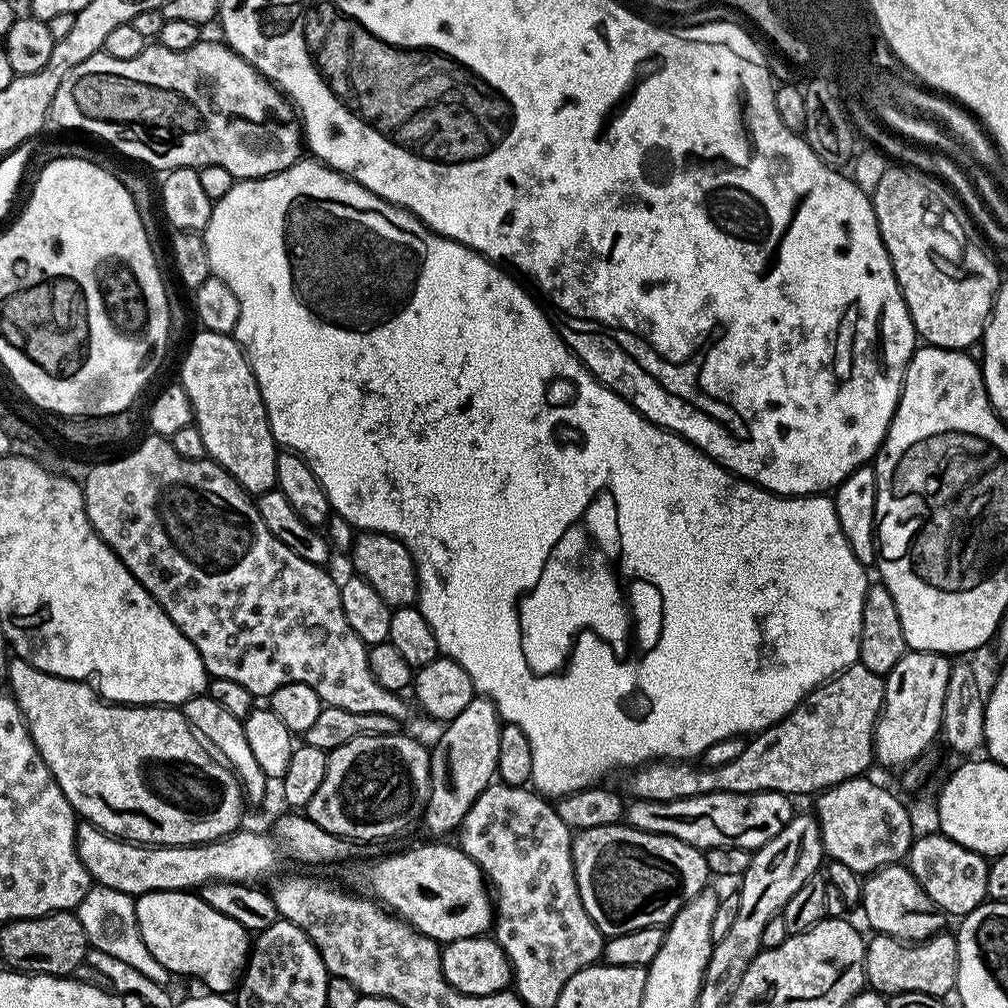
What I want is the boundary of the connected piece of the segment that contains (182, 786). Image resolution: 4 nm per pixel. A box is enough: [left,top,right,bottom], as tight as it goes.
[6,658,246,846]

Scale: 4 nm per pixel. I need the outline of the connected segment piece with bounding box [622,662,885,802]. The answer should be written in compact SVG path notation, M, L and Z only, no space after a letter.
M860 663L850 665L844 672L839 672L833 676L827 684L821 684L819 688L815 688L812 693L806 697L802 703L795 708L788 716L787 720L779 720L777 724L772 724L764 729L755 738L749 739L744 745L742 754L738 754L738 758L734 758L734 762L729 764L719 764L717 768L706 768L696 762L677 762L675 760L654 760L651 764L641 764L639 768L629 771L628 776L624 780L623 795L628 798L637 800L649 800L650 802L670 802L671 800L685 800L686 798L694 798L702 794L710 794L711 792L782 792L785 794L797 794L796 792L812 792L811 794L819 794L825 788L833 788L835 784L841 784L847 780L852 780L855 776L864 776L868 767L874 764L874 741L876 739L876 722L880 719L880 710L884 707L884 681L885 677L874 674L874 670L866 670L866 666Z

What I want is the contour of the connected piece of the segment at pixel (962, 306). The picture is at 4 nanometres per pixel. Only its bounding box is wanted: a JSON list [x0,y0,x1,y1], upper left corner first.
[870,166,1002,350]

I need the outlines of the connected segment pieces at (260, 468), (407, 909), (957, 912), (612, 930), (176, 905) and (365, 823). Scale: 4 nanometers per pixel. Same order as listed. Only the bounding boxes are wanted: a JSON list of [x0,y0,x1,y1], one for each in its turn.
[[178,330,278,492],[360,842,494,945],[906,835,989,917],[572,822,710,937],[135,890,250,994],[306,736,430,840]]

